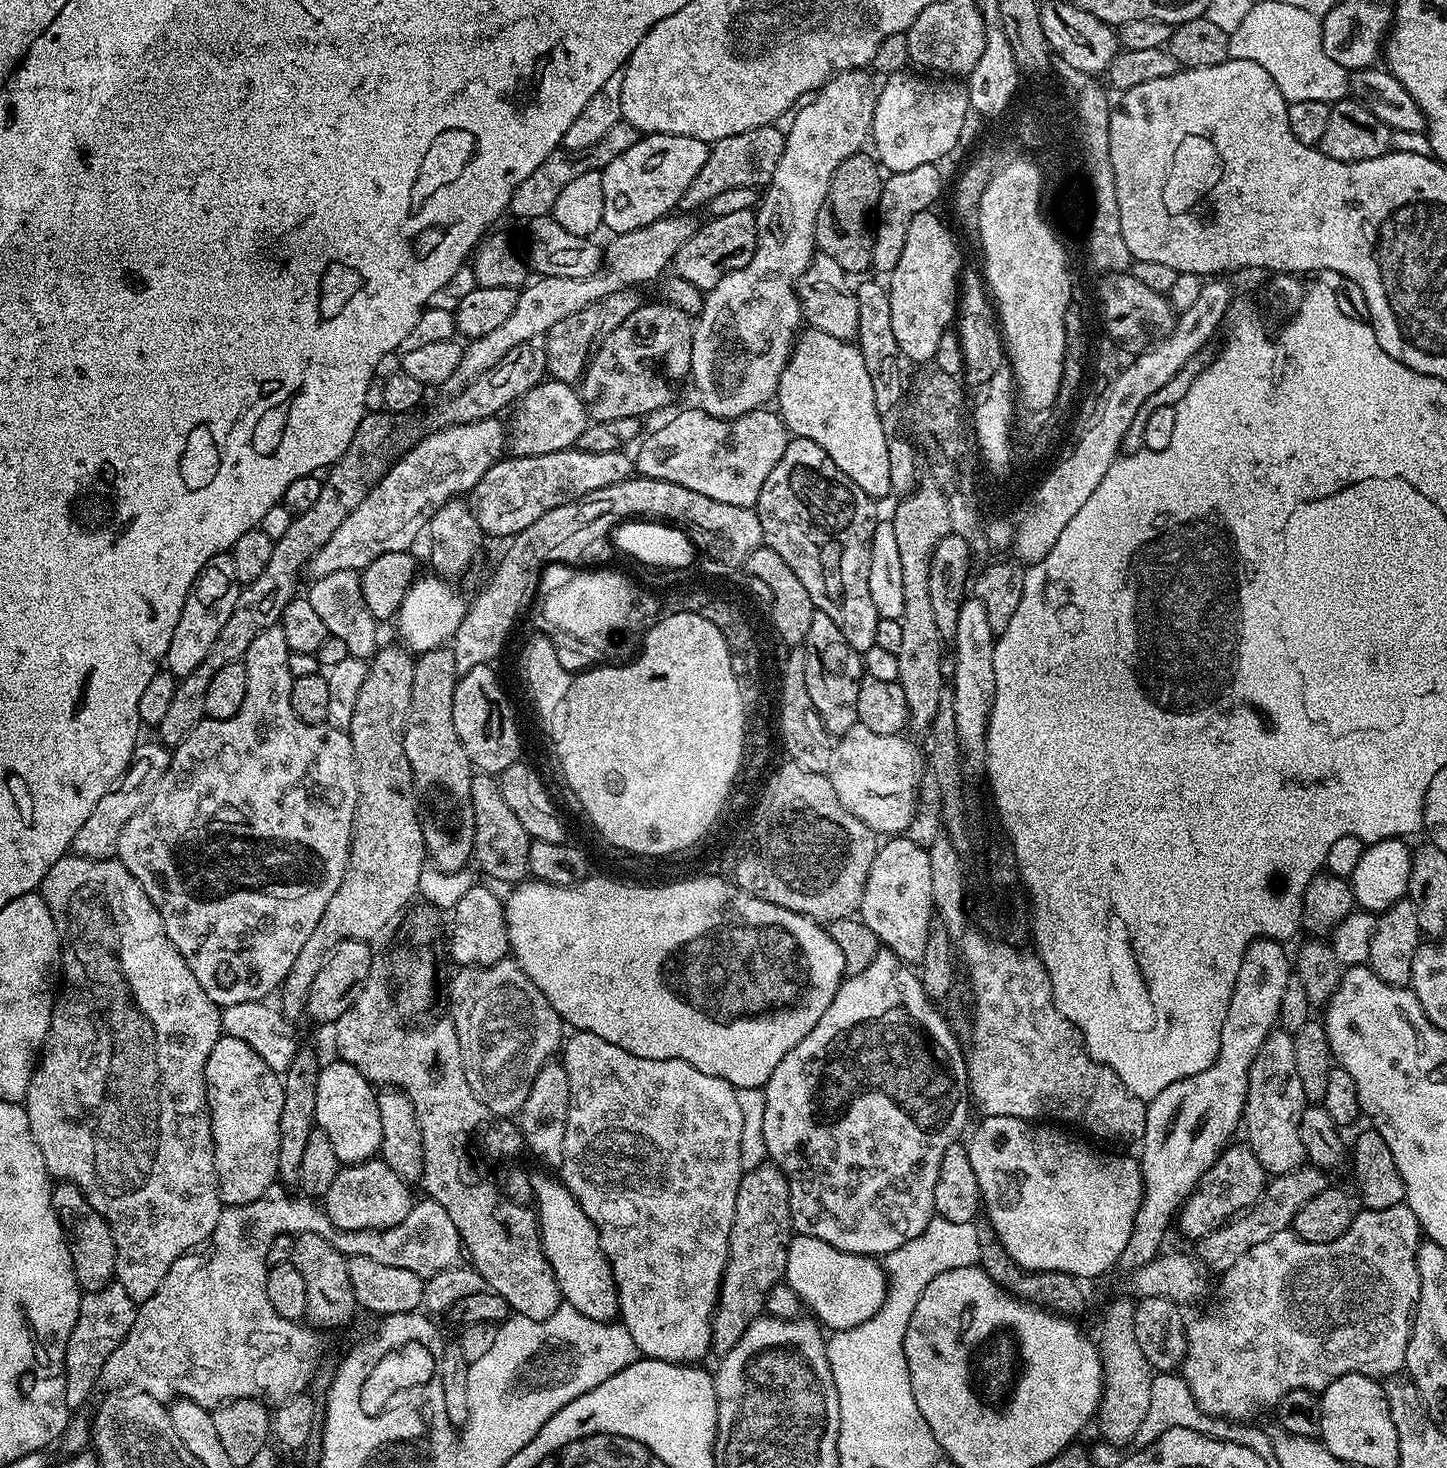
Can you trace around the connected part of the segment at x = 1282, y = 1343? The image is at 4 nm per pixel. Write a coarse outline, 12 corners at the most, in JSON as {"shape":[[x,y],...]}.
{"shape":[[1414,1210],[1279,1232],[1186,1324],[1202,1411],[1404,1368]]}

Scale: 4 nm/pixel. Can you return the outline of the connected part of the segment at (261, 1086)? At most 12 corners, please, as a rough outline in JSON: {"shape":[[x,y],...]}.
{"shape":[[224,1034],[204,1081],[224,1206],[278,1177],[283,1079]]}

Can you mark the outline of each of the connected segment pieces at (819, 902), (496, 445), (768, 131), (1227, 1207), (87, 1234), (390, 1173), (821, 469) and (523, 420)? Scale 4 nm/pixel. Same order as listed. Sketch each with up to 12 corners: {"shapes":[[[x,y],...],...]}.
{"shapes":[[[784,768],[738,887],[817,922],[860,911],[877,833]],[[499,419],[421,435],[306,565],[407,552],[506,452]],[[767,124],[715,141],[680,199],[767,186],[785,133]],[[1243,1143],[1206,1170],[1178,1212],[1198,1242],[1249,1209],[1266,1171]],[[57,1183],[64,1228],[81,1293],[116,1274],[114,1234],[79,1186]],[[379,1158],[341,1167],[322,1210],[342,1230],[398,1226],[413,1189]],[[789,439],[754,506],[764,544],[861,654],[876,504]],[[544,379],[510,424],[514,456],[571,448],[590,423],[579,391]]]}

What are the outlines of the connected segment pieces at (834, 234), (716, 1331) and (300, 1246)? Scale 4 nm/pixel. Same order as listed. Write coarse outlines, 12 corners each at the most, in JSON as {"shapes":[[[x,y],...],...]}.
{"shapes":[[[859,152],[831,176],[819,253],[855,276],[872,265],[869,218],[883,175]],[[776,1165],[741,1175],[712,1313],[723,1354],[784,1280],[790,1190]],[[313,1232],[290,1263],[306,1281],[306,1320],[340,1328],[358,1312],[348,1261]]]}

